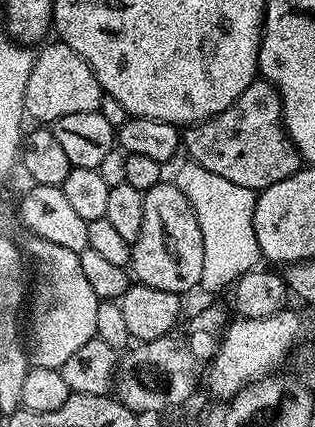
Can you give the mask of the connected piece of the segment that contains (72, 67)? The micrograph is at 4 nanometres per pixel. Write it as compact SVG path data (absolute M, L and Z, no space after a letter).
M47 42L47 47L35 54L32 73L28 73L28 85L24 89L25 114L39 119L37 122L42 125L53 125L60 117L71 113L99 110L104 94L90 66L68 44L53 42Z

